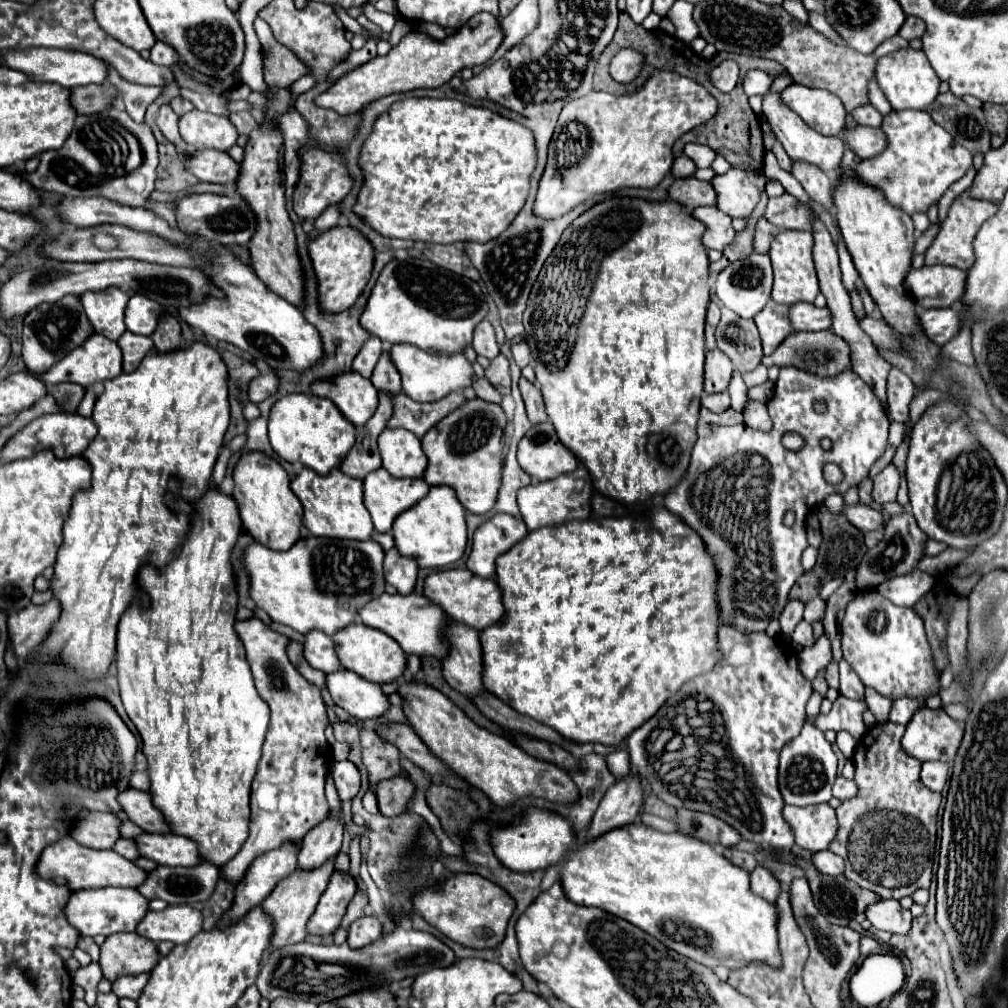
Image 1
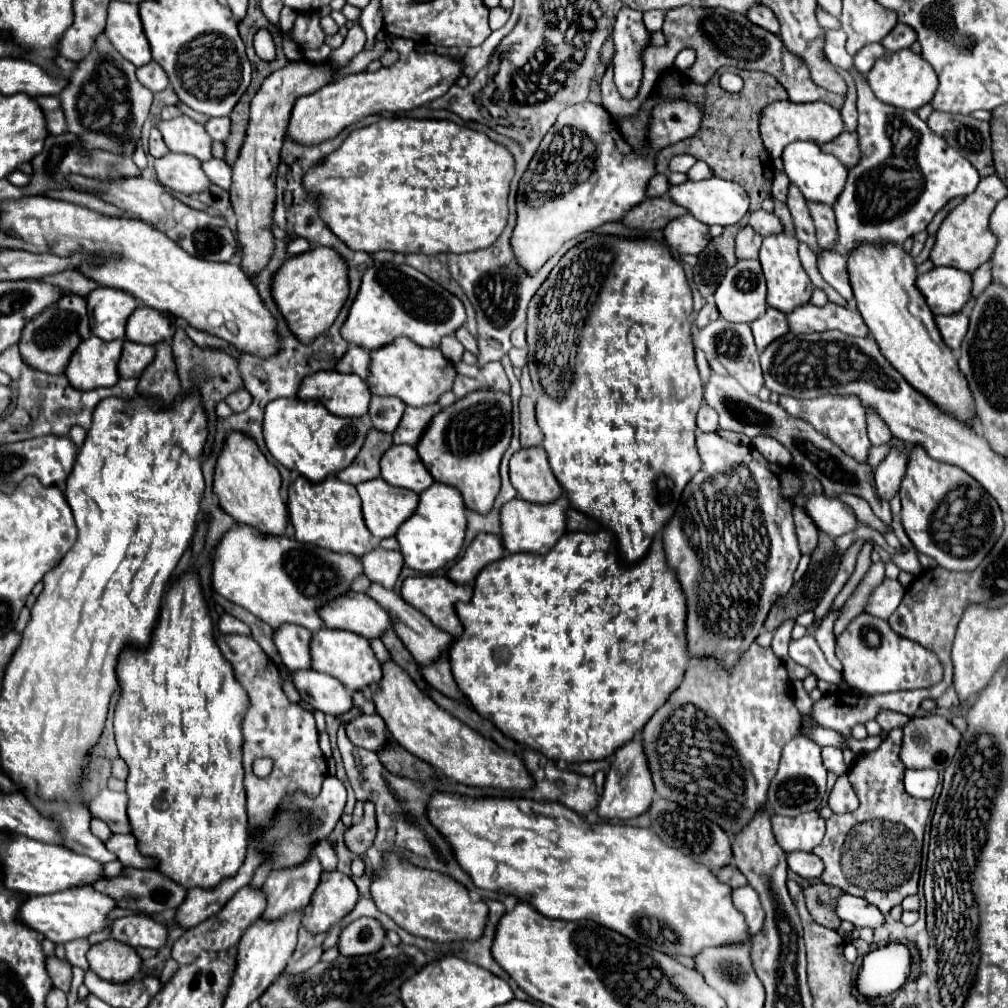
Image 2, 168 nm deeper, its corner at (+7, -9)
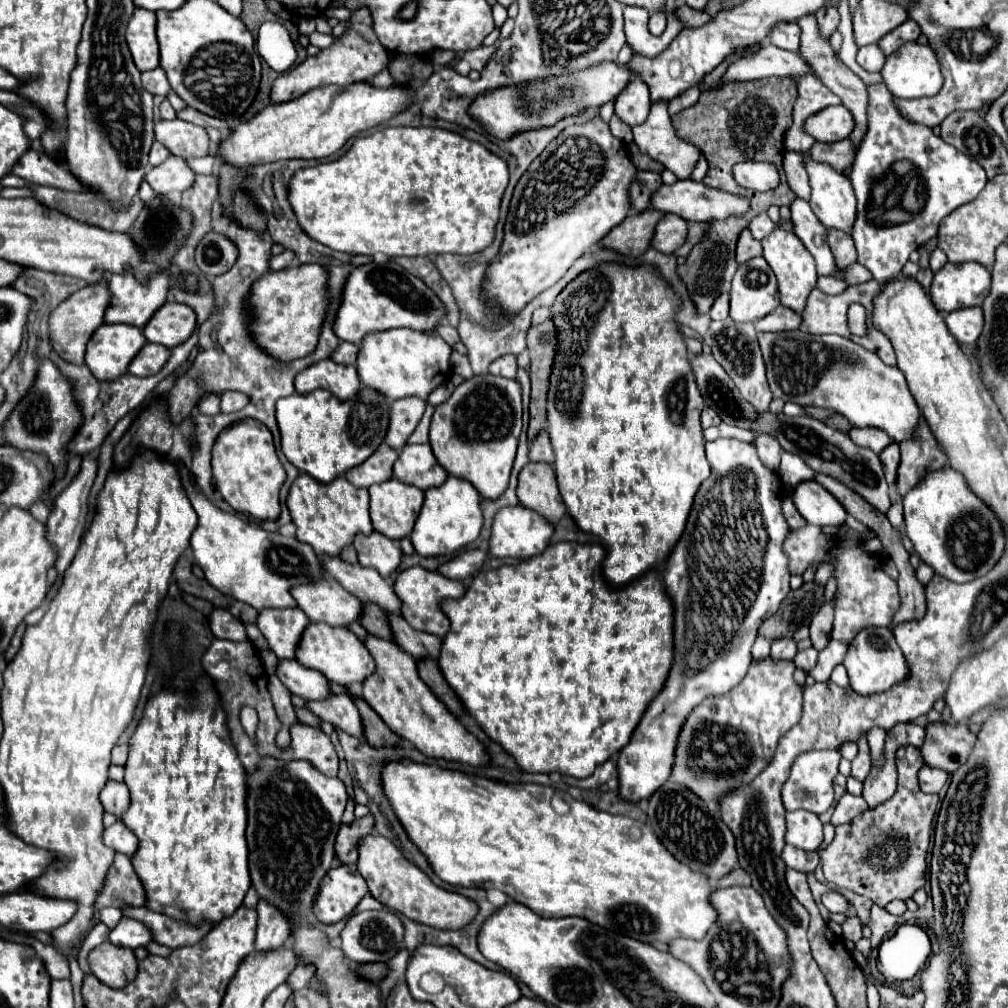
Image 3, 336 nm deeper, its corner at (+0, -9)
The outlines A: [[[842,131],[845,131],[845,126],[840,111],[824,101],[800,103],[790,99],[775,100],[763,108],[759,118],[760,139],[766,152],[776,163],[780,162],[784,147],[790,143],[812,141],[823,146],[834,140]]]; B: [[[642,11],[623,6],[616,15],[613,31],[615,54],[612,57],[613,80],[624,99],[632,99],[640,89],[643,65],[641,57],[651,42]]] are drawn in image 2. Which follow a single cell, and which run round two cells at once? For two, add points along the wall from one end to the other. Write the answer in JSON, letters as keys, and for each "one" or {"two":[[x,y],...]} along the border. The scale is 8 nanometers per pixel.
{"A":"one","B":"one"}

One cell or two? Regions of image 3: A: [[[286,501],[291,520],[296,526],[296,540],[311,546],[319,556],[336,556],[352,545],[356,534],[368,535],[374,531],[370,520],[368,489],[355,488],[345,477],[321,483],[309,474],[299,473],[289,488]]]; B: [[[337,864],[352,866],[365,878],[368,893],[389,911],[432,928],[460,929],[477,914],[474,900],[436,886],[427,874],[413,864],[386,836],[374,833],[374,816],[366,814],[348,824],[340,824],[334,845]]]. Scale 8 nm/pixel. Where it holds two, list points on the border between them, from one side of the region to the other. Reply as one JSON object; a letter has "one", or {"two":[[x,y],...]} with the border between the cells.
{"A":"one","B":{"two":[[373,833],[363,835],[358,840],[356,844],[357,859],[355,867]]}}

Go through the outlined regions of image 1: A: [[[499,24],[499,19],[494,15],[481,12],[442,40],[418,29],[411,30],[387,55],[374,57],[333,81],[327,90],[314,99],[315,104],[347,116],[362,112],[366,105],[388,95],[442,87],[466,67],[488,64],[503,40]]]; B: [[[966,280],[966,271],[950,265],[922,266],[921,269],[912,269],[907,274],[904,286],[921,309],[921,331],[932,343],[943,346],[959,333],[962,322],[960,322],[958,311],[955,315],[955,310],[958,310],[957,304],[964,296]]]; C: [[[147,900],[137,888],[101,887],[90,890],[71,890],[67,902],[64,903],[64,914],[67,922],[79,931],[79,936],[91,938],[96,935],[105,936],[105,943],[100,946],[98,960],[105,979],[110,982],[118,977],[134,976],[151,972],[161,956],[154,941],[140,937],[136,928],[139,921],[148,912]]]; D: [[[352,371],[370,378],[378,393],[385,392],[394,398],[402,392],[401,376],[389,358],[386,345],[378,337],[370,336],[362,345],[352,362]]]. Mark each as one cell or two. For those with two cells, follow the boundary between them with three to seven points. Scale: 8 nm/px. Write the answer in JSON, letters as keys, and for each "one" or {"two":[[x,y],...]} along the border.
{"A":"one","B":{"two":[[956,307],[952,305],[921,309]]},"C":{"two":[[135,932],[114,932],[106,937]]},"D":{"two":[[385,347],[371,371],[370,377]]}}

